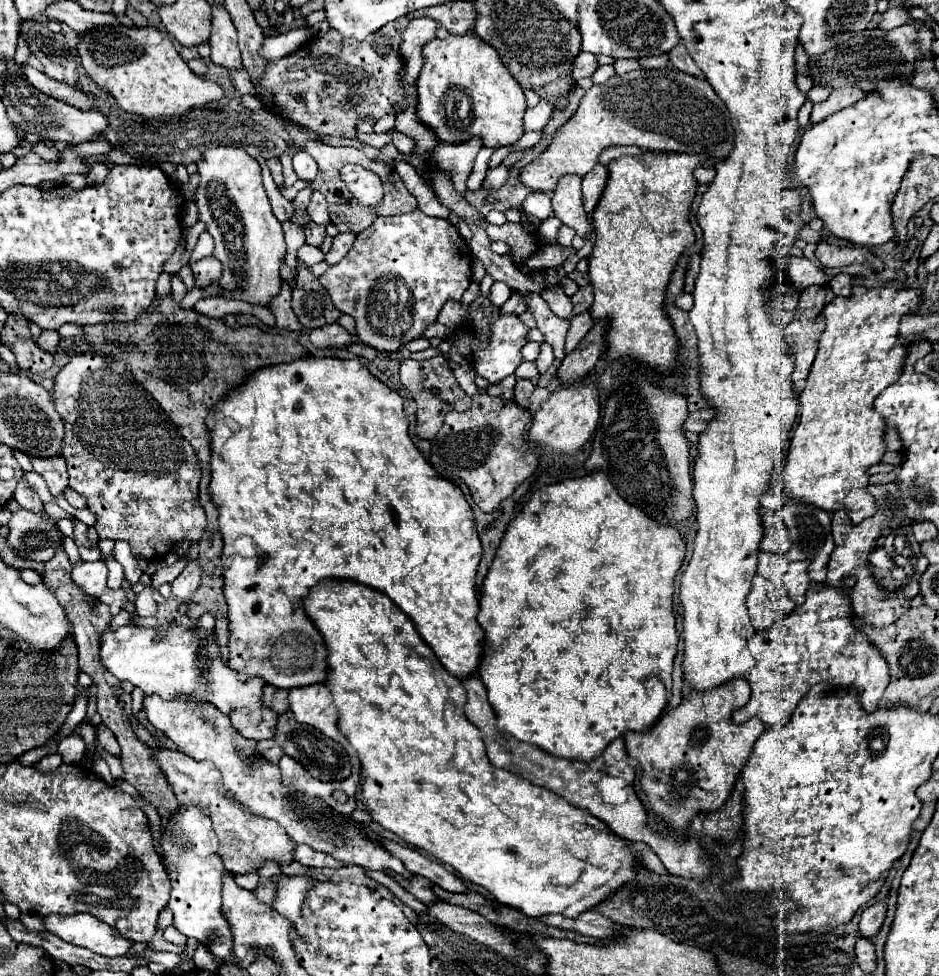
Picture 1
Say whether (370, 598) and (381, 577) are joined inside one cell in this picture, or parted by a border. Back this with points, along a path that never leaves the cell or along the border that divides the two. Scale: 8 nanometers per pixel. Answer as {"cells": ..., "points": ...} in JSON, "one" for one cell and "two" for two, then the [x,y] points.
{"cells":"two","points":[[349,580],[354,580],[355,582],[359,582],[359,584],[366,584],[371,588],[375,588],[375,590],[380,590],[398,606]]}

